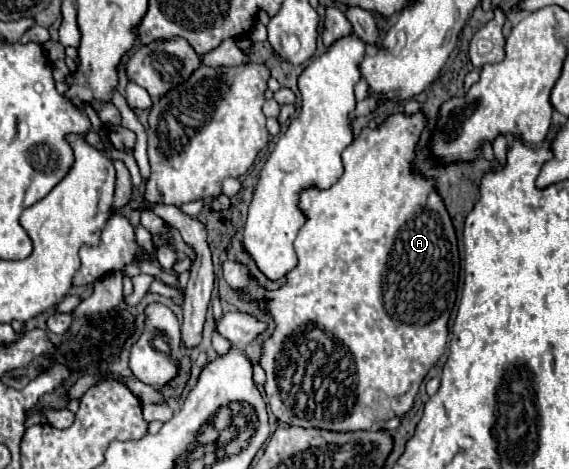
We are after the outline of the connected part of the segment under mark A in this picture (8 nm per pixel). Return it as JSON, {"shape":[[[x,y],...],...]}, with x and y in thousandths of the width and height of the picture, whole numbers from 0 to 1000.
{"shape":[[[742,235],[731,243],[710,243],[710,239],[689,243],[671,264],[664,264],[661,273],[636,273],[633,286],[622,294],[622,303],[601,324],[605,371],[598,375],[598,384],[573,405],[548,397],[527,414],[527,448],[538,461],[538,473],[527,486],[524,507],[517,516],[524,567],[506,580],[506,597],[499,610],[492,610],[489,618],[467,618],[453,606],[453,597],[446,588],[439,588],[436,567],[429,567],[422,559],[408,559],[408,554],[397,554],[390,565],[392,588],[397,593],[397,601],[404,606],[404,614],[411,614],[425,640],[436,640],[436,644],[457,640],[460,652],[471,661],[471,670],[485,687],[482,708],[460,733],[457,780],[467,793],[464,836],[467,836],[475,874],[489,891],[489,900],[496,900],[496,904],[531,908],[531,913],[598,917],[598,921],[605,921],[605,917],[650,917],[661,896],[682,896],[689,887],[707,887],[724,870],[728,849],[735,840],[735,827],[745,814],[752,789],[780,755],[780,742],[787,729],[787,678],[791,678],[787,648],[798,648],[798,640],[801,640],[808,550],[805,550],[801,495],[798,495],[791,456],[780,439],[780,426],[766,405],[766,384],[749,380],[745,371],[728,362],[731,311],[735,311],[735,299],[738,299],[738,286],[745,273],[749,273],[749,247]]]}

